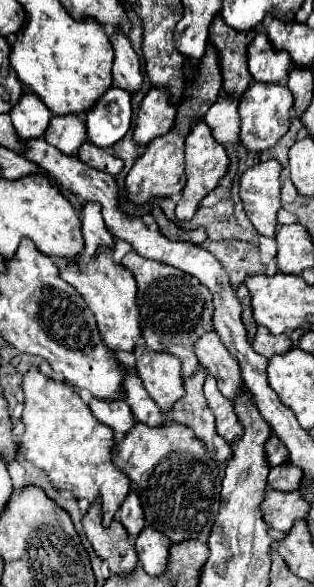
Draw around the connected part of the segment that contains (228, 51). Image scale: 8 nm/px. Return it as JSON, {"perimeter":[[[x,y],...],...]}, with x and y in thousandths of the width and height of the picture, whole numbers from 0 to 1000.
{"perimeter":[[[685,27],[672,41],[666,72],[678,72],[704,92],[710,153],[742,164],[768,164],[799,143],[799,126],[787,123],[787,75],[812,65],[812,58],[818,51],[748,55],[748,48],[723,48],[704,27]]]}

